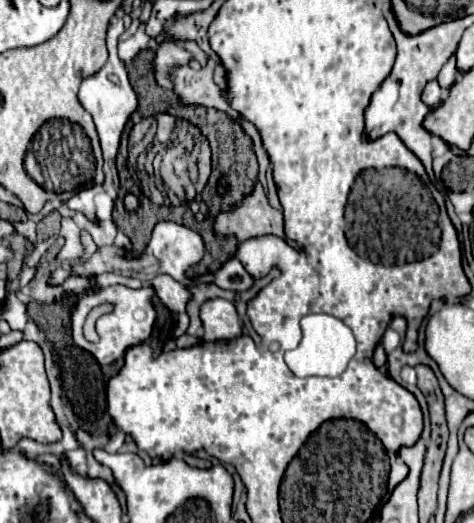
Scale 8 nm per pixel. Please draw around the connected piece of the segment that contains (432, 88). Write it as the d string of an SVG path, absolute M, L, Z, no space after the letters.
M428 81L424 93L422 93L422 101L428 105L428 107L436 107L440 103L440 85L438 81Z

